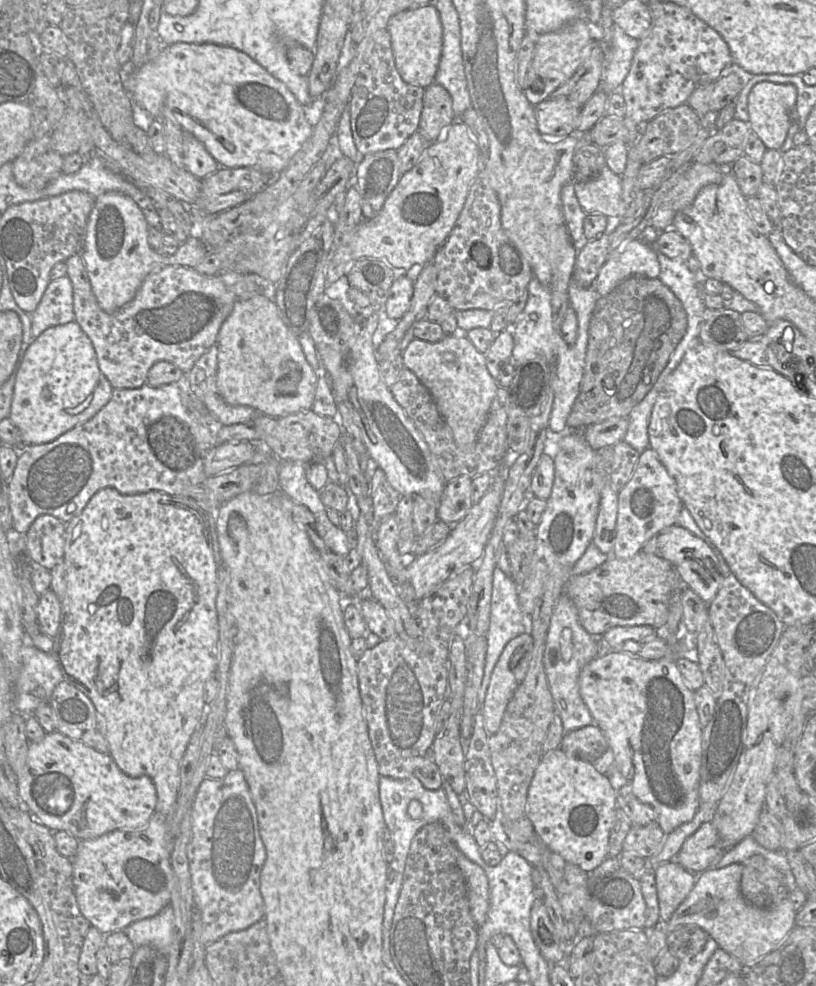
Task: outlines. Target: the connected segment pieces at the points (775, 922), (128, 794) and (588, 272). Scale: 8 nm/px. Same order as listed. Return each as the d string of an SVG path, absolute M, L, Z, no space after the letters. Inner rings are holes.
M734 863L699 874L695 886L667 922L667 932L683 926L698 926L743 966L750 966L778 949L796 925L797 911L788 897L770 908L749 904L740 889L742 870L743 864Z
M58 731L53 733L46 733L45 737L35 743L29 743L28 755L26 759L25 766L21 771L21 774L17 774L18 781L18 793L25 804L27 810L31 815L44 826L46 826L50 831L66 831L76 837L78 840L94 839L105 835L107 833L113 832L115 830L120 830L123 828L140 828L144 827L153 814L156 812L157 805L157 792L154 783L148 776L141 776L138 778L131 778L124 774L116 765L114 759L109 754L103 754L95 749L69 737L61 734Z
M603 233L598 237L583 241L578 248L578 255L573 270L573 278L584 288L595 281L600 268L609 254L609 235Z

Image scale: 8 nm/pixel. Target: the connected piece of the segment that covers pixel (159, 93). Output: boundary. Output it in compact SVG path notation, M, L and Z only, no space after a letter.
M189 43L164 45L160 54L155 59L146 62L137 70L134 70L131 61L122 66L121 79L133 102L147 110L156 119L160 118L162 115L173 116L184 131L191 133L205 146L220 167L253 167L272 175L278 175L287 167L290 160L299 151L303 143L310 137L313 130L313 126L305 118L303 106L298 103L289 89L247 54L230 47L219 46L216 44Z

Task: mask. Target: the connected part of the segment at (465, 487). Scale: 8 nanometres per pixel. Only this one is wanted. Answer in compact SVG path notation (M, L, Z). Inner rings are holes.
M459 476L445 484L438 506L438 519L454 526L465 517L472 505L471 478Z

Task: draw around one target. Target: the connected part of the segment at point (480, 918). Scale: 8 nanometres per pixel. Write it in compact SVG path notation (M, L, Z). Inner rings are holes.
M460 851L457 856L457 866L466 882L471 916L476 925L480 928L486 921L490 908L488 878L479 865L470 861Z

